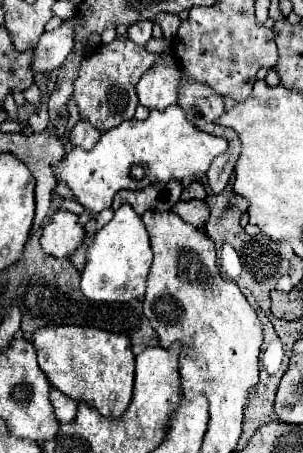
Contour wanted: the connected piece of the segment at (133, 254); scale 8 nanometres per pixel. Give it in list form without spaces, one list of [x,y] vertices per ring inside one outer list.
[[[122,204],[114,212],[114,218],[96,232],[94,242],[86,250],[86,266],[80,280],[82,294],[94,302],[130,302],[142,298],[146,294],[150,264],[152,250],[146,226],[130,204]]]

